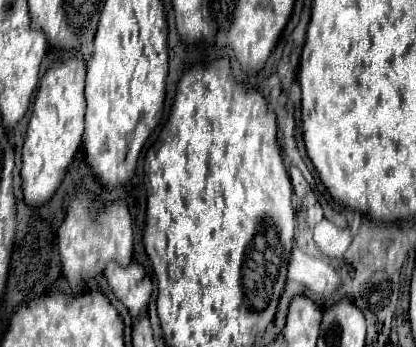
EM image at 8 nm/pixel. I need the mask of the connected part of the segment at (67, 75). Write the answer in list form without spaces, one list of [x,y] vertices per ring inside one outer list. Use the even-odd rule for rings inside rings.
[[[71,57],[57,61],[49,67],[41,79],[39,93],[33,103],[31,121],[23,145],[23,167],[21,167],[21,187],[27,205],[45,205],[61,185],[67,169],[81,147],[81,135],[85,125],[85,61],[81,57]]]

